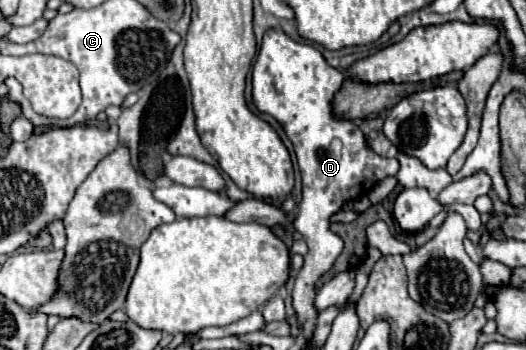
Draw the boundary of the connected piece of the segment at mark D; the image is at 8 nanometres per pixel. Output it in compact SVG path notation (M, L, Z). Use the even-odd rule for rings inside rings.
M268 29L264 33L260 53L252 67L252 101L258 111L272 115L282 125L294 145L302 173L302 201L294 227L308 243L308 253L304 255L304 267L298 271L292 297L300 325L310 331L318 315L314 311L314 283L332 267L344 247L342 239L330 231L330 217L344 203L358 199L374 183L398 171L396 159L384 159L366 147L366 139L362 139L362 131L354 123L330 115L330 99L342 87L342 81L344 73L330 67L316 47L292 41L282 29Z

